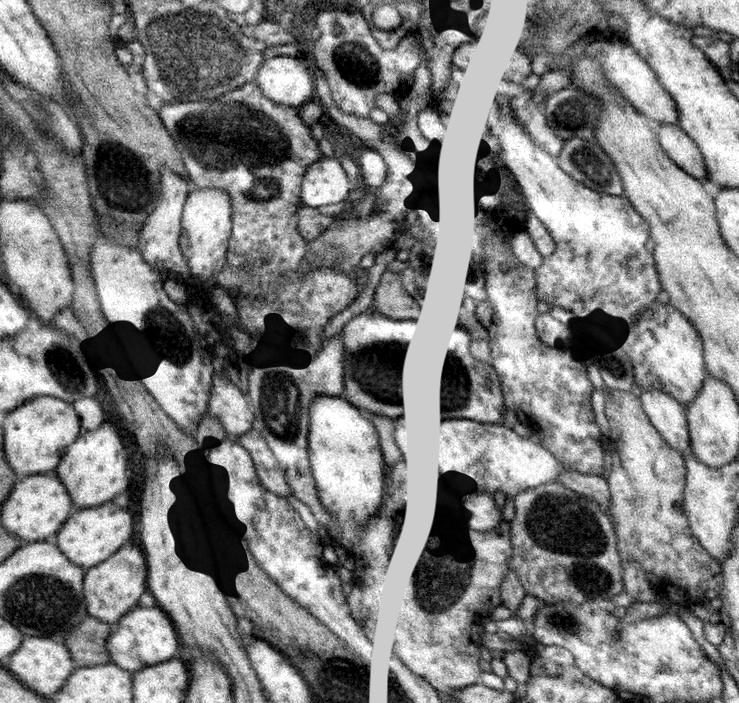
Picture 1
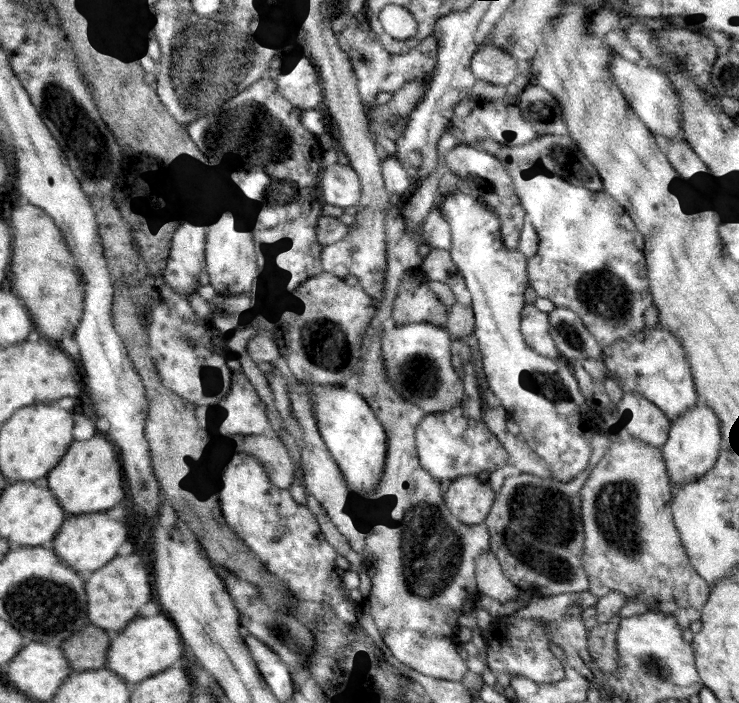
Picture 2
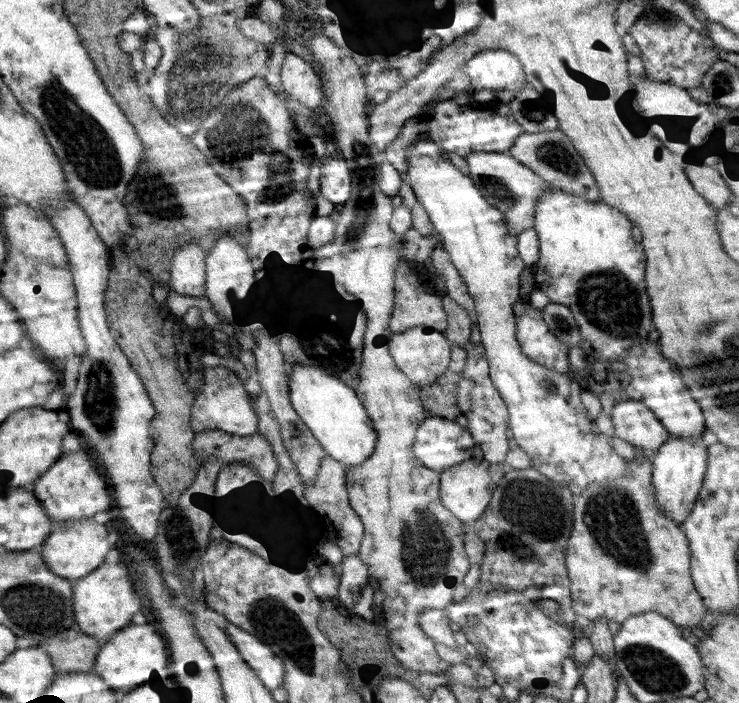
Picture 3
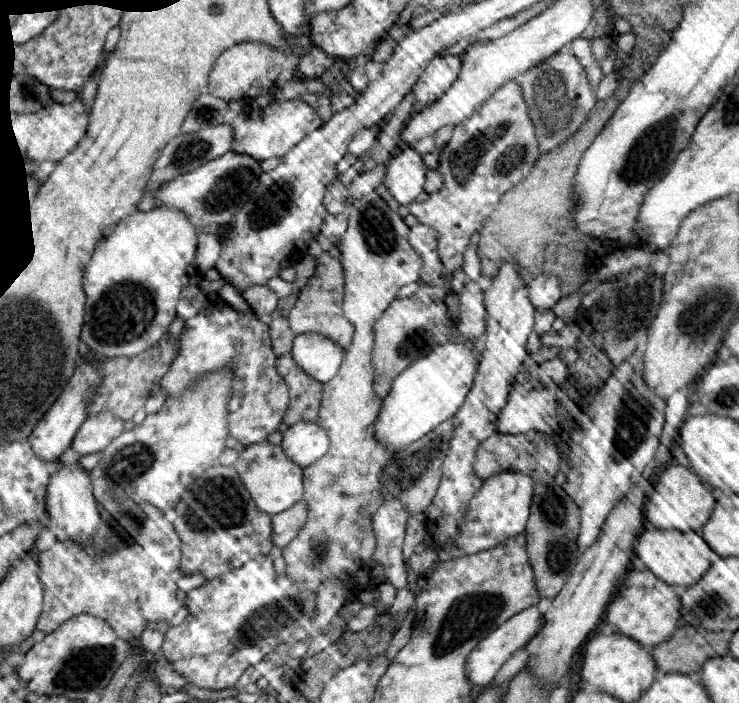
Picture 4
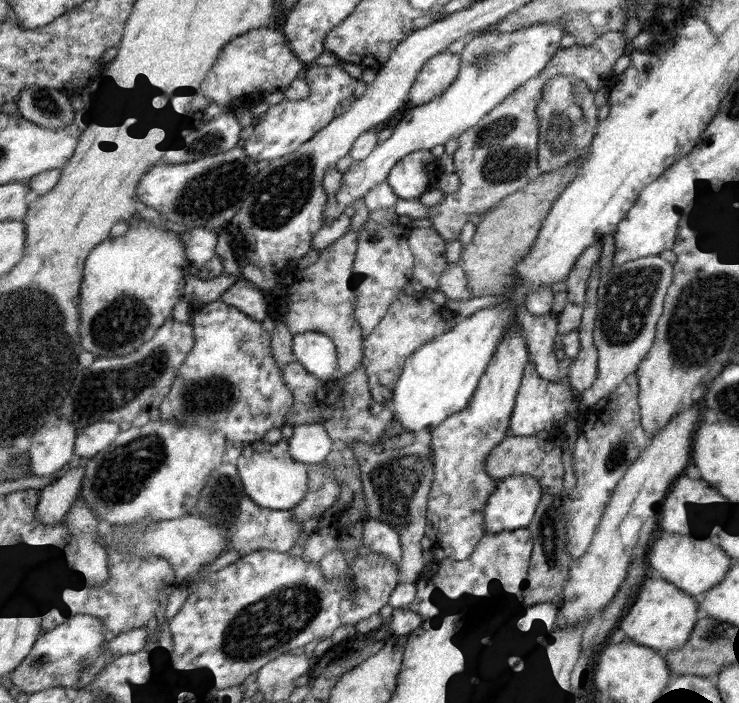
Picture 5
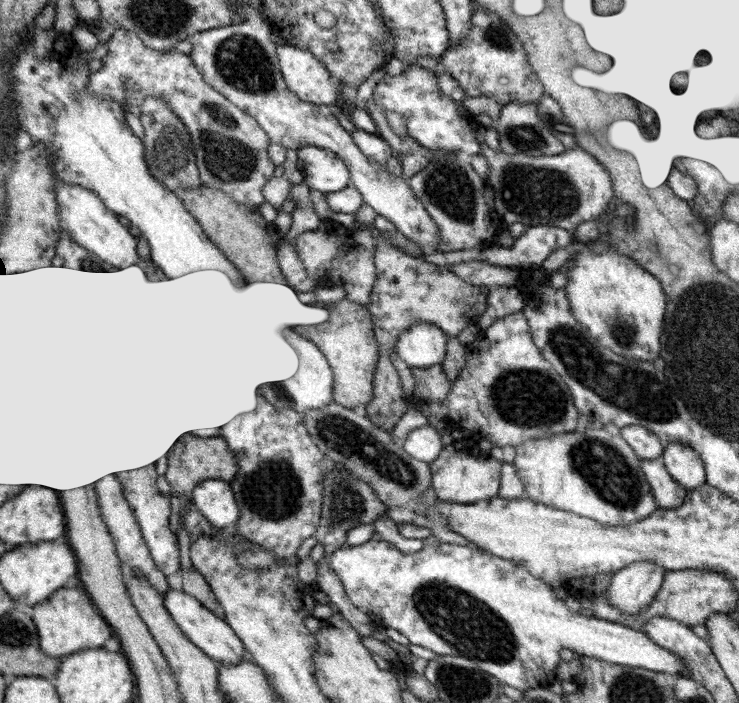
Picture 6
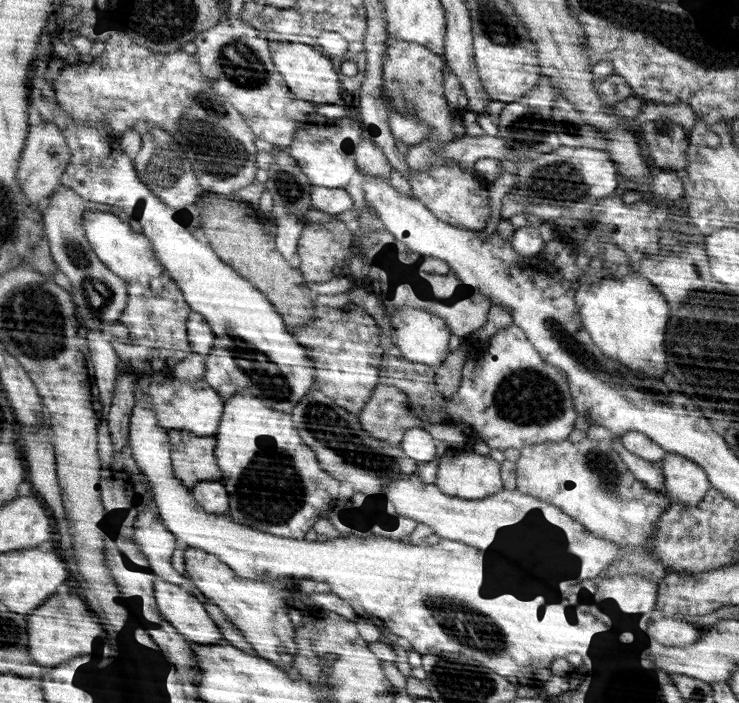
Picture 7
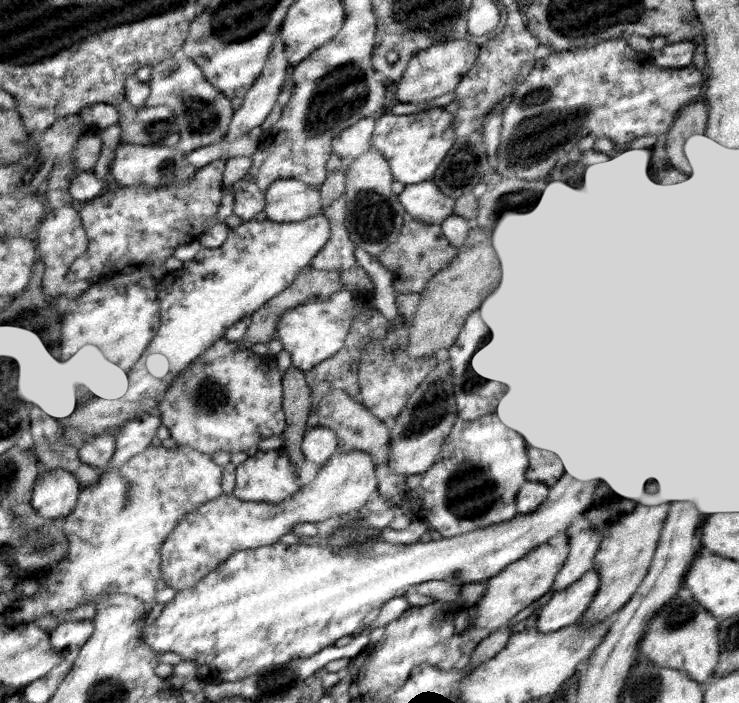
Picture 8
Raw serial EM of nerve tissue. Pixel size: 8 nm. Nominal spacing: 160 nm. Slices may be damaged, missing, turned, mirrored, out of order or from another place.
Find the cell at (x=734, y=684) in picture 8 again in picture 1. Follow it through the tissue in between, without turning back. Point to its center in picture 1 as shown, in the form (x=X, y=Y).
(x=97, y=699)

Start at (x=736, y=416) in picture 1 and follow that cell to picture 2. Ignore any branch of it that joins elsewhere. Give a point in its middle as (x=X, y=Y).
(x=693, y=449)

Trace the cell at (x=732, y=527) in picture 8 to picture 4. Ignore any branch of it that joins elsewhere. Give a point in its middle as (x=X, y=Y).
(x=678, y=501)

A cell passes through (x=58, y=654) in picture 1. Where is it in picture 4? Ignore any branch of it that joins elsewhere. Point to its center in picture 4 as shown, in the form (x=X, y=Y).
(x=731, y=687)

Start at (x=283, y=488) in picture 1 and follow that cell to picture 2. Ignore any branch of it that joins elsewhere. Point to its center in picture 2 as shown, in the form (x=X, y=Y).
(x=271, y=451)

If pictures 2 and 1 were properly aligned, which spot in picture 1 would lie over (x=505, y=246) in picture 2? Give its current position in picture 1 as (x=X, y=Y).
(x=517, y=248)

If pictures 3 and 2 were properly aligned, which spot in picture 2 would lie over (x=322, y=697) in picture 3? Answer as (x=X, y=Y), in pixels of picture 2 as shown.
(x=322, y=697)

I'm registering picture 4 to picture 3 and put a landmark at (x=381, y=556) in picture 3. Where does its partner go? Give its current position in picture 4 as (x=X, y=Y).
(x=357, y=556)

